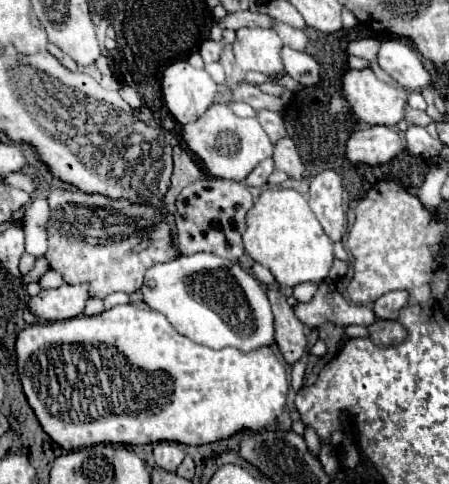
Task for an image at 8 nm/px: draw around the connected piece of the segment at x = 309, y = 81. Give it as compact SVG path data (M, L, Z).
M285 46L281 50L281 58L285 64L285 72L303 86L315 86L321 80L321 64L311 54Z

